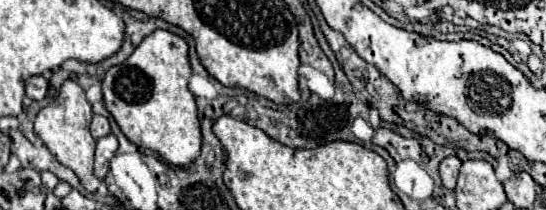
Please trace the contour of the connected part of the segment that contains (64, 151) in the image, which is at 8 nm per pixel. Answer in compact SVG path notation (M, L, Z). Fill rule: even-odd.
M67 79L63 83L63 87L59 89L57 99L43 107L39 111L39 115L35 117L35 133L43 139L43 143L47 145L47 149L55 155L55 159L73 169L77 173L77 177L81 179L83 187L91 193L95 193L101 185L101 179L93 173L93 161L95 161L95 139L89 133L89 125L91 125L91 107L89 101L85 99L85 91L79 87L77 81Z

